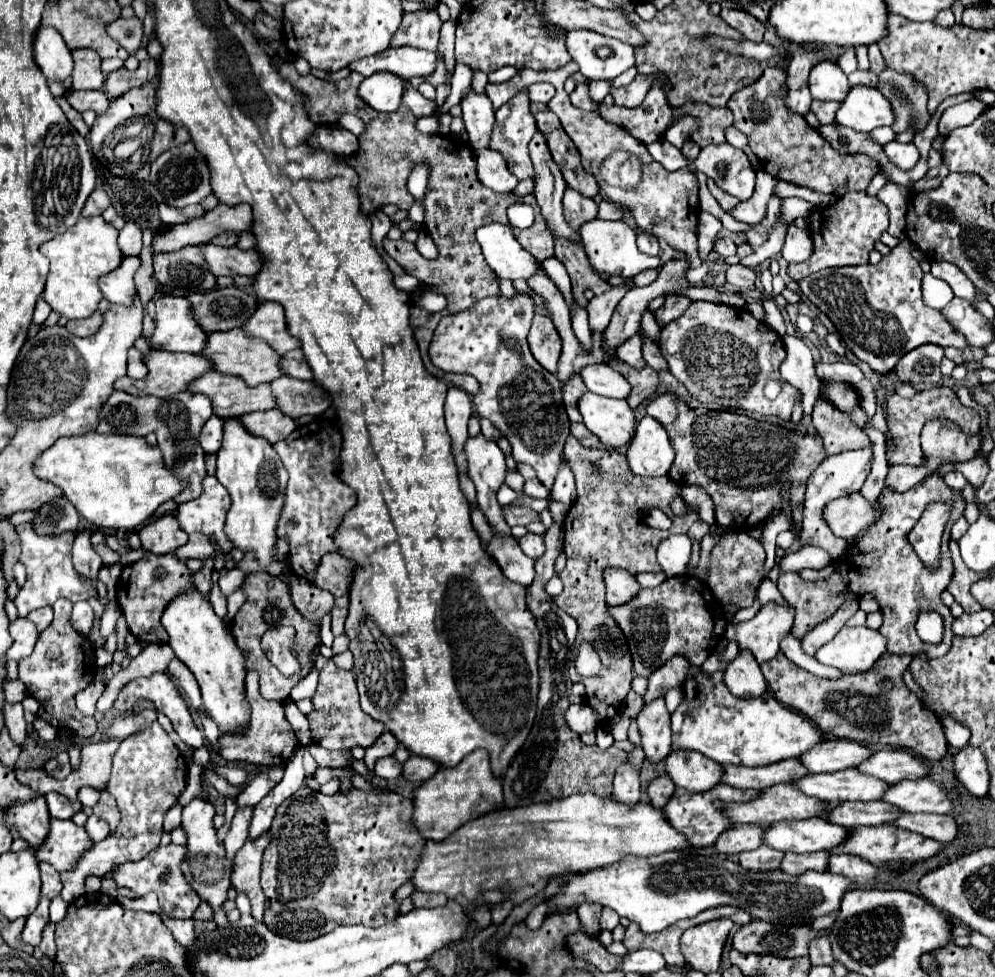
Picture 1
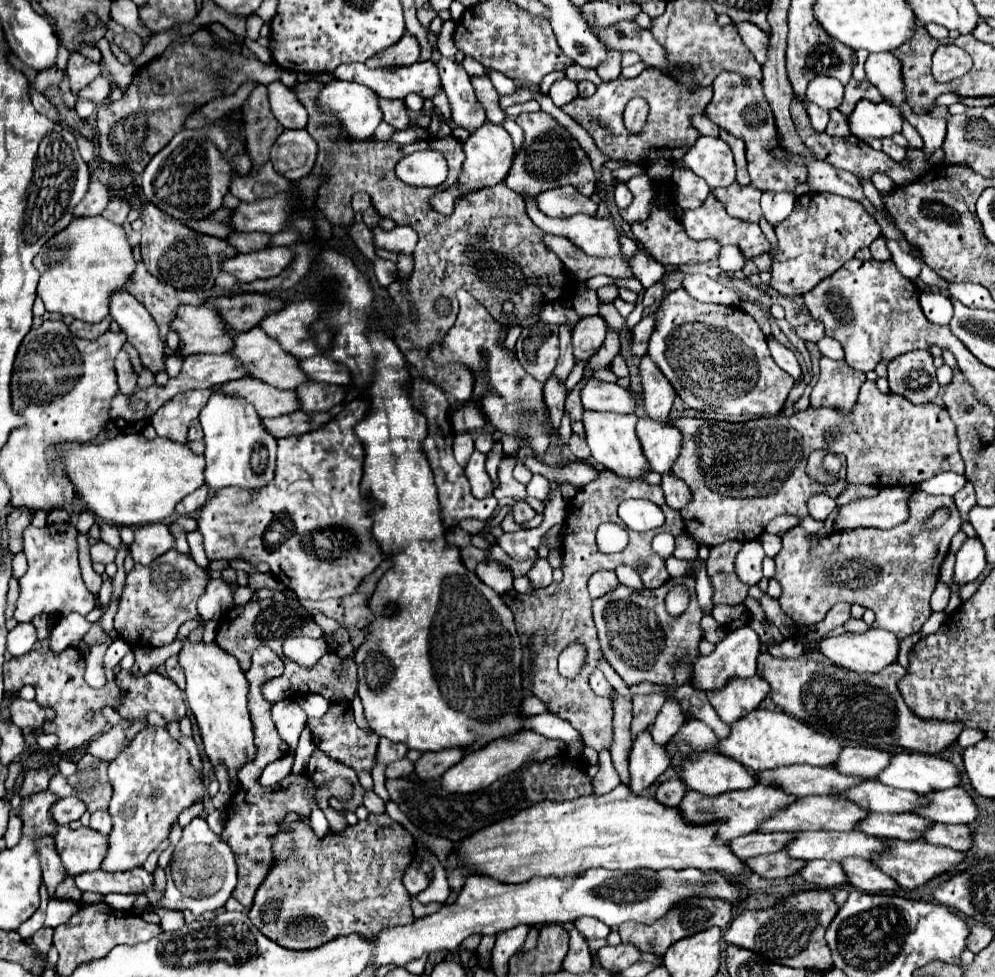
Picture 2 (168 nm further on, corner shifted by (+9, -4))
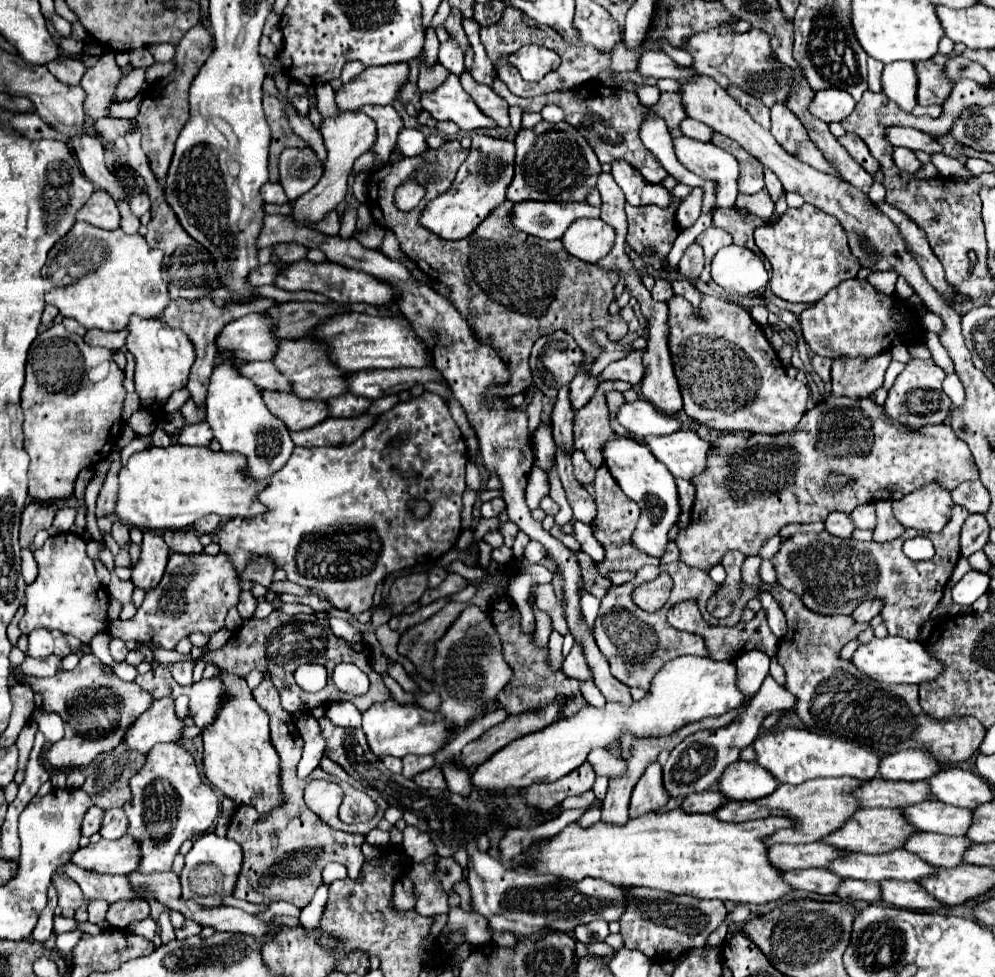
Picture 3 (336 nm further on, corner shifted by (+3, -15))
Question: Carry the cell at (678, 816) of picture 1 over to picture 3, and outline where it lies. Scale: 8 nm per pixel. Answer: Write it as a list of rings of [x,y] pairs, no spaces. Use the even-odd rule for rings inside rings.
[[[818,778],[818,780],[806,780],[802,784],[780,784],[770,796],[752,800],[752,802],[726,802],[724,806],[720,806],[718,810],[712,812],[712,816],[716,816],[718,820],[724,822],[746,822],[746,820],[754,820],[754,818],[766,818],[770,814],[782,814],[788,816],[792,820],[792,826],[788,830],[778,830],[770,836],[766,836],[764,844],[772,846],[778,842],[784,844],[806,844],[806,842],[816,842],[822,836],[826,836],[826,832],[834,832],[838,830],[850,816],[854,810],[858,810],[856,800],[850,796],[850,792],[862,784],[856,778]]]

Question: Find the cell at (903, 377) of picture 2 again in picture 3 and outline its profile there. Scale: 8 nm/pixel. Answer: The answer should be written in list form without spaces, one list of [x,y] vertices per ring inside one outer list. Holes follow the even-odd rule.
[[[918,358],[910,360],[906,368],[898,374],[894,386],[888,390],[888,398],[884,404],[886,414],[908,428],[920,428],[924,424],[944,422],[948,412],[952,410],[952,402],[942,390],[944,376],[946,376],[944,370],[936,366],[932,360],[918,360]]]

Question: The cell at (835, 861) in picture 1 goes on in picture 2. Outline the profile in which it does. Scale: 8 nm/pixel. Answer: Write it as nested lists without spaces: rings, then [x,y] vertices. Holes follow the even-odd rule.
[[[852,859],[852,861],[842,861],[842,865],[844,865],[844,871],[848,873],[850,885],[854,885],[860,891],[882,893],[882,891],[898,891],[900,889],[900,885],[892,877],[882,873],[872,861]]]

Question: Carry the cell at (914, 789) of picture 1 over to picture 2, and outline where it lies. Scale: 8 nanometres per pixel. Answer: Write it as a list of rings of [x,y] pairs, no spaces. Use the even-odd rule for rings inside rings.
[[[964,787],[946,789],[940,793],[928,793],[928,797],[932,797],[932,805],[928,805],[928,809],[918,809],[916,813],[930,817],[930,821],[934,823],[970,825],[978,817],[976,803],[966,793]]]

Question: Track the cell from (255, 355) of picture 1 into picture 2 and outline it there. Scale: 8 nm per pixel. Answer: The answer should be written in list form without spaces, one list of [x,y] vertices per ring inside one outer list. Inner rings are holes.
[[[254,327],[246,333],[236,333],[234,335],[234,349],[232,349],[234,357],[240,357],[240,361],[244,361],[244,365],[248,365],[248,371],[252,377],[274,385],[278,389],[296,389],[298,385],[308,381],[308,375],[300,369],[298,359],[292,357],[290,353],[286,353],[280,343],[272,337],[268,337],[260,327]]]

